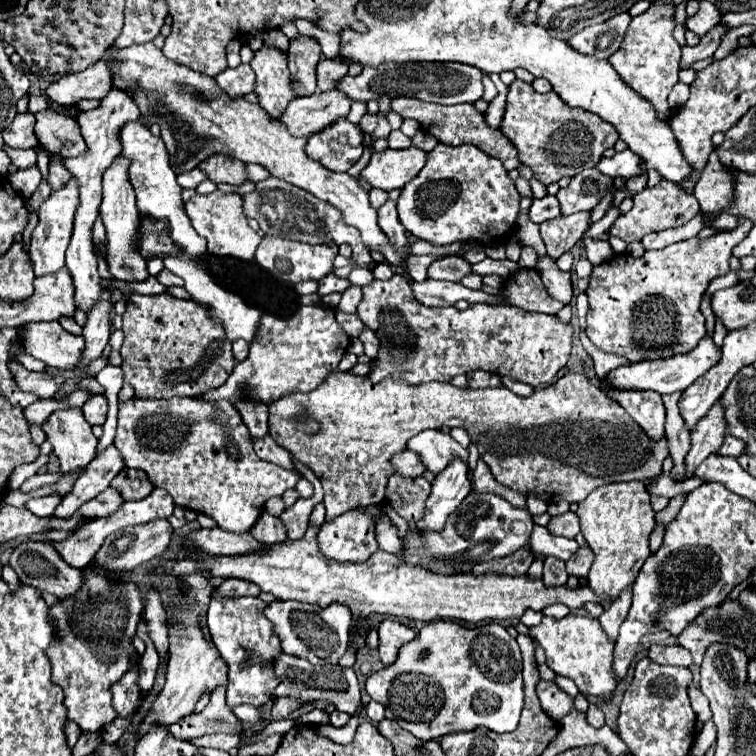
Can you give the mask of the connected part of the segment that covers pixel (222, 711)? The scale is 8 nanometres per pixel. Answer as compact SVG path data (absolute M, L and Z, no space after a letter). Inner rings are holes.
M218 687L211 693L209 705L201 713L191 713L171 725L175 739L193 739L212 733L237 733L241 735L241 723L226 705L226 688Z

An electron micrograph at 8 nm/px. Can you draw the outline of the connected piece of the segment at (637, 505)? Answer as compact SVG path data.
M641 481L611 483L597 487L579 503L575 511L581 521L581 533L595 553L595 563L589 571L589 587L595 595L617 599L617 595L633 585L641 565L649 557L649 535L655 527L655 513L649 505L649 493Z

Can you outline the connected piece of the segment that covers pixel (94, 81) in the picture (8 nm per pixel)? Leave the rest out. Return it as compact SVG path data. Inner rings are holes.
M97 61L85 71L63 75L57 83L47 87L47 97L65 107L69 115L77 115L77 103L81 99L103 99L111 91L111 71L107 61Z

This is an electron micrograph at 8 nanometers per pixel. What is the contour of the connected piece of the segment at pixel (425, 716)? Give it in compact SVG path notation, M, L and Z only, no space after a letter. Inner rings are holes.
M435 621L435 623L425 623L423 629L417 633L417 637L413 641L409 641L407 645L403 645L403 649L399 651L399 657L397 661L391 665L391 667L385 667L385 669L379 669L375 671L373 675L367 677L367 683L365 683L365 689L367 693L371 695L371 699L379 701L385 705L385 717L387 719L393 719L397 721L403 729L407 729L413 737L421 739L421 741L433 741L433 739L441 739L443 735L449 735L449 733L459 733L459 731L475 731L479 727L485 727L485 729L491 729L493 733L507 733L507 731L513 731L519 723L519 715L521 715L521 709L523 709L523 675L521 675L521 651L519 651L519 645L517 641L507 633L507 629L499 623L489 623L489 625L483 625L483 627L475 627L475 629L467 629L459 623L453 623L453 621Z

